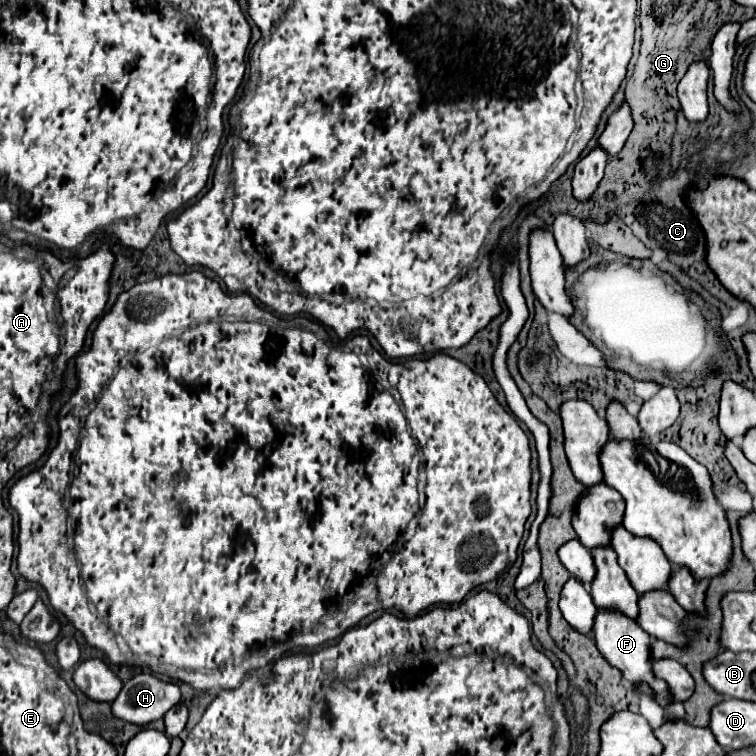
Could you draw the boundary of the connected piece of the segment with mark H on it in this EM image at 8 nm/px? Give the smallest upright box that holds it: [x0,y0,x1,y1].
[112,672,182,726]

